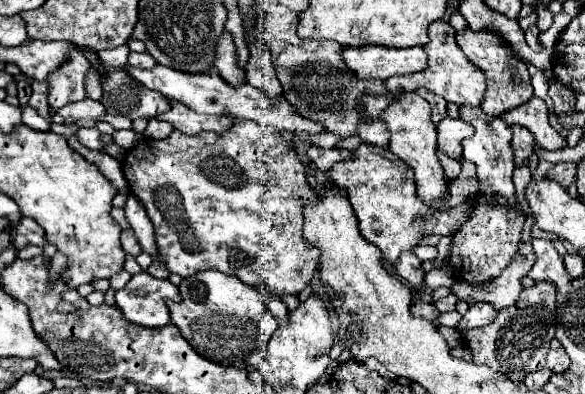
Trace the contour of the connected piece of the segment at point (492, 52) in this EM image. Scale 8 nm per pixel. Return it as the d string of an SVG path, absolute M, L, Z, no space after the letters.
M465 28L465 30L455 32L455 38L457 38L457 44L461 46L463 54L469 58L469 62L475 64L475 66L479 66L479 68L483 70L485 78L487 78L487 90L485 90L485 96L483 96L483 100L481 100L481 108L483 108L487 114L491 114L491 116L501 116L503 112L507 112L507 110L511 110L511 108L527 102L527 100L533 96L533 86L531 86L531 76L529 76L529 72L527 72L527 66L521 62L521 58L515 56L513 48L511 48L497 32L493 32L493 30L477 30L477 32L473 32L471 28Z

